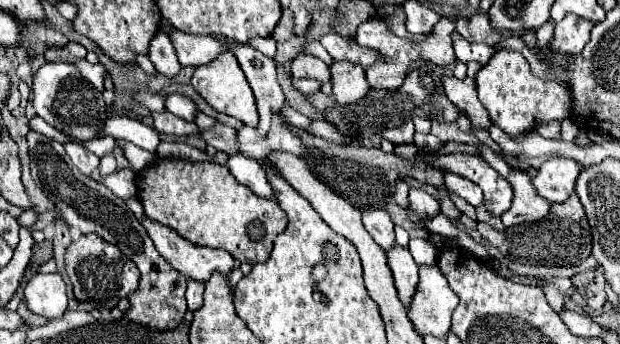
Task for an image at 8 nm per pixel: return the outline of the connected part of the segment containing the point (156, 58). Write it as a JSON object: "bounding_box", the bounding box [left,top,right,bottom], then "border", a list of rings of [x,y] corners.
{"bounding_box":[147,32,181,78],"border":[[[165,32],[155,34],[155,38],[151,40],[151,48],[149,48],[147,56],[153,62],[153,66],[157,68],[157,72],[161,72],[169,78],[173,78],[181,68],[177,56],[173,52],[173,46],[169,44],[169,38],[167,38]]]}

